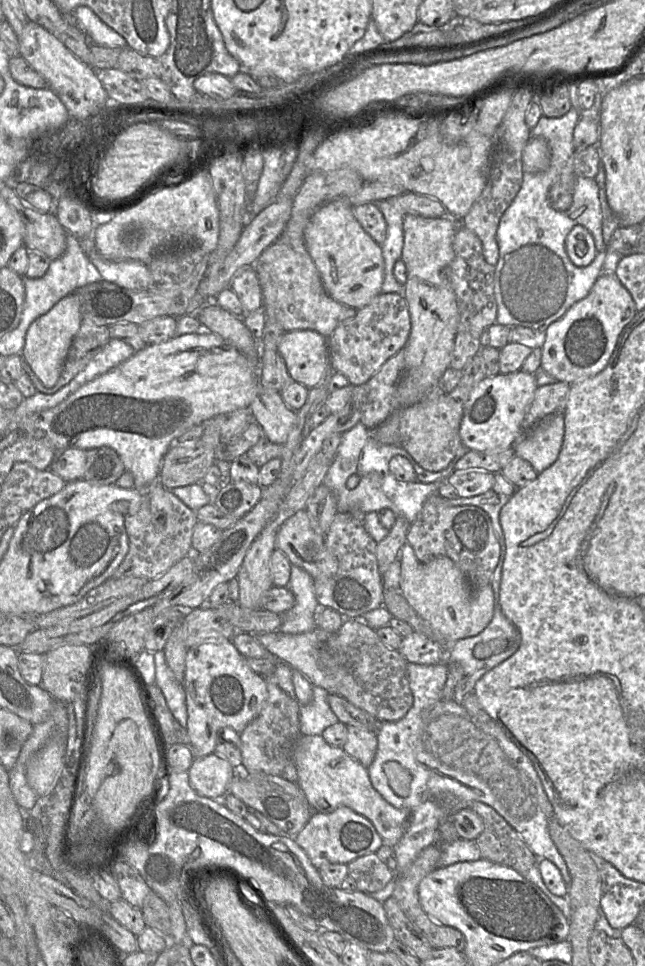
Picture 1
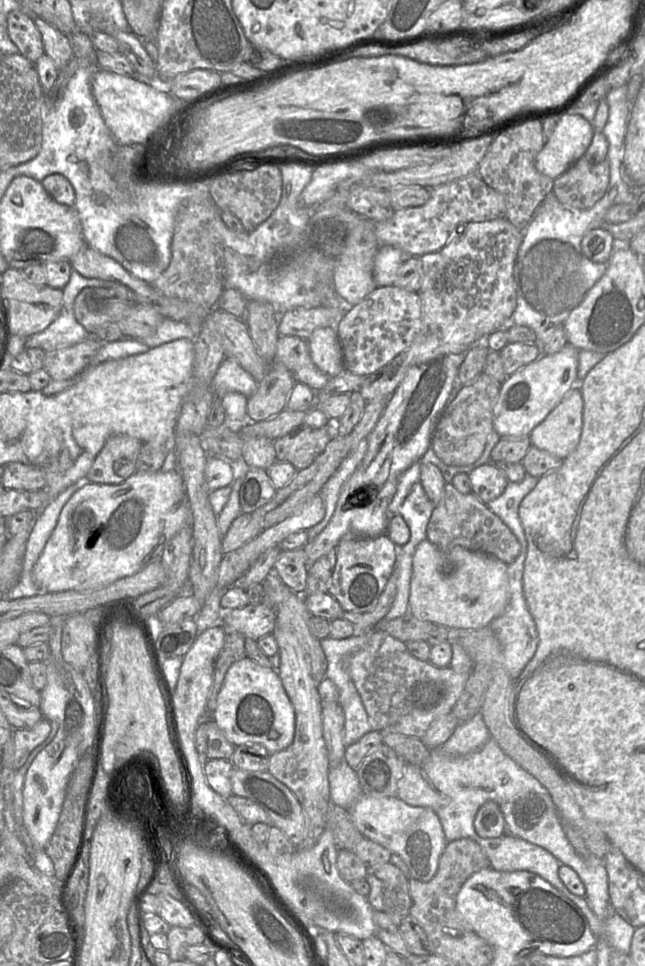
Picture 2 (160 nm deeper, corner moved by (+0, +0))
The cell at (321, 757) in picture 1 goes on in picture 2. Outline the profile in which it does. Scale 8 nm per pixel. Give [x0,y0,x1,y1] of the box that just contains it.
[347,794,448,882]

